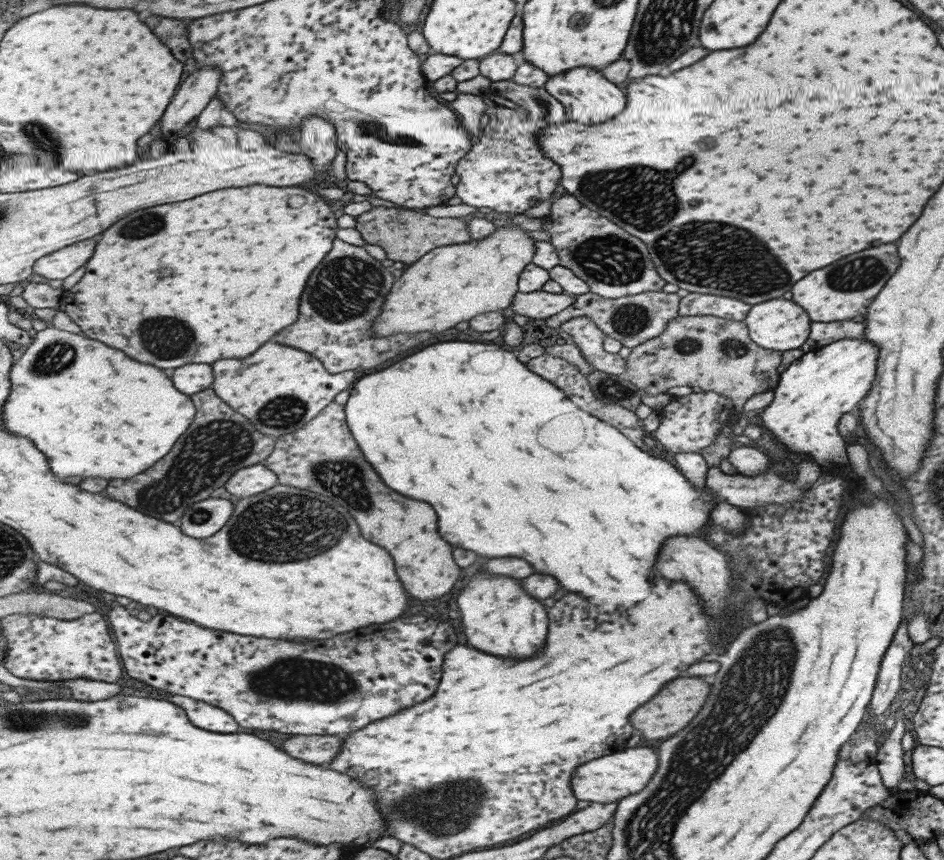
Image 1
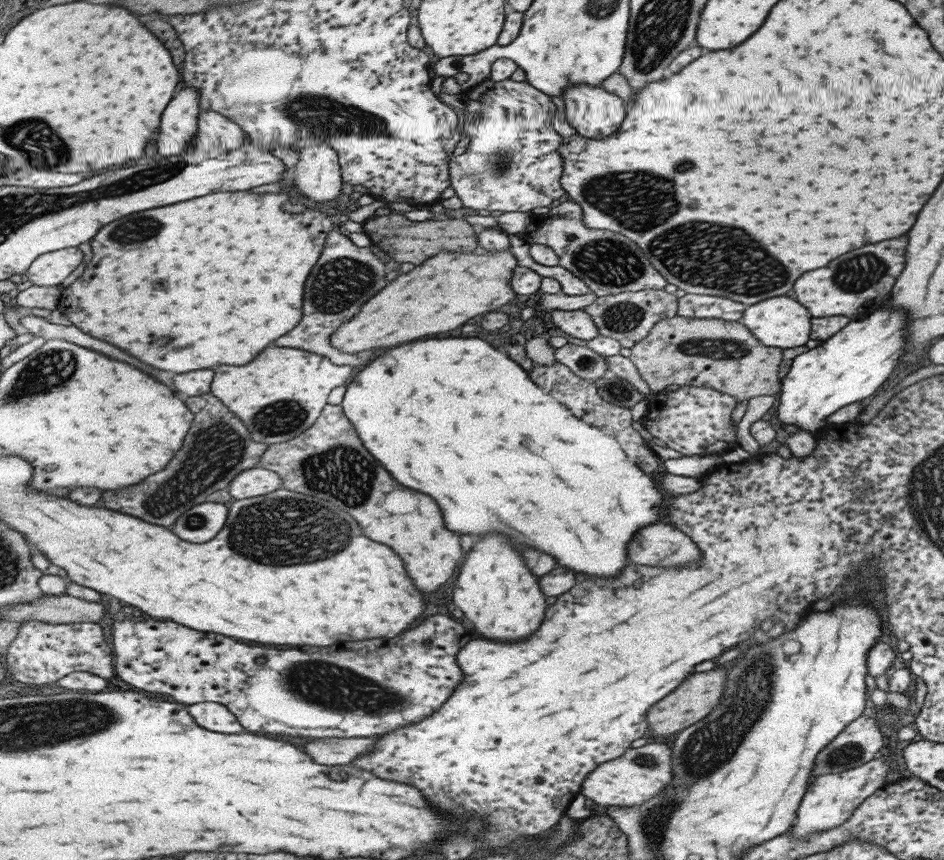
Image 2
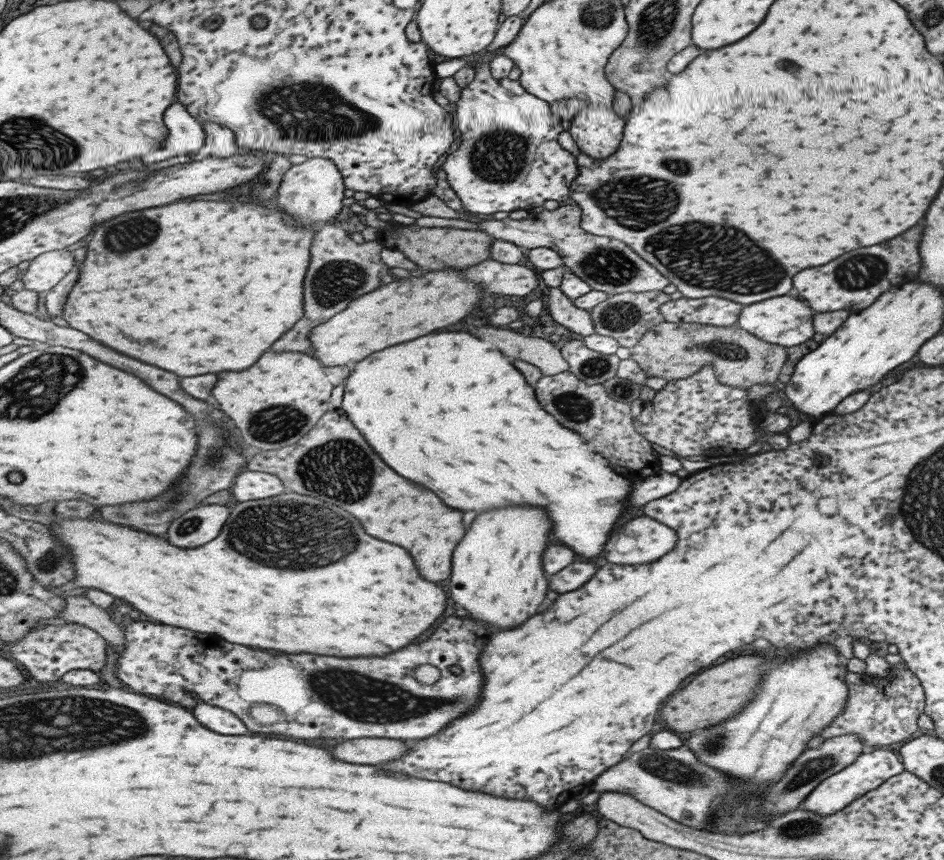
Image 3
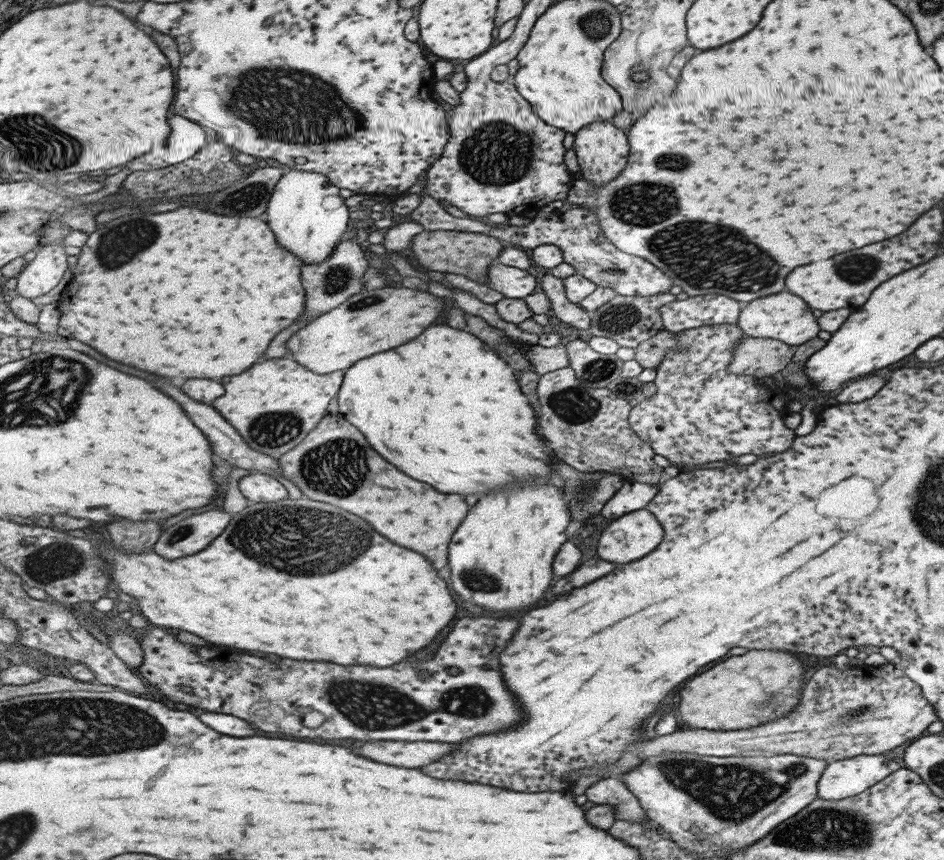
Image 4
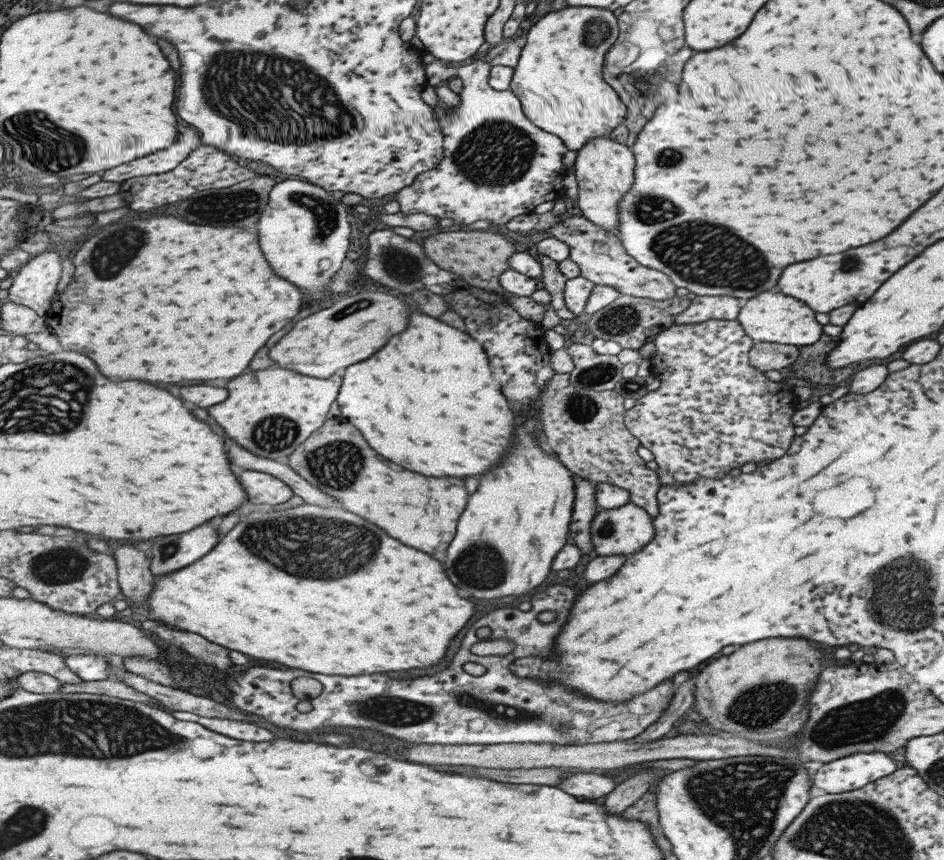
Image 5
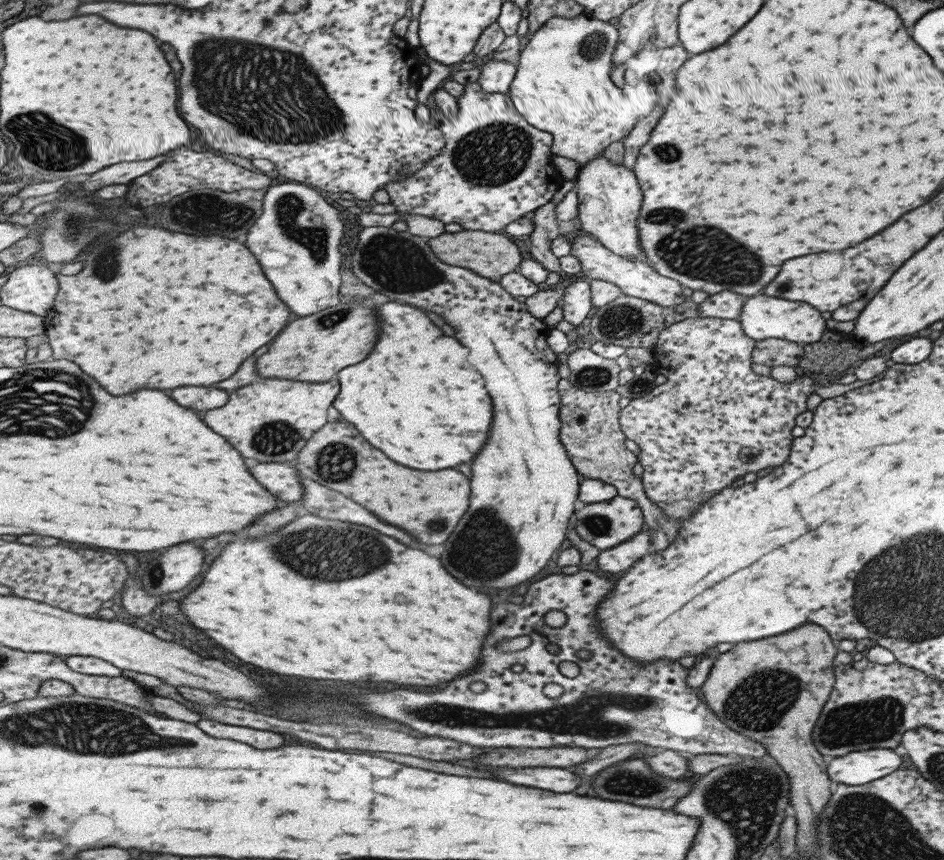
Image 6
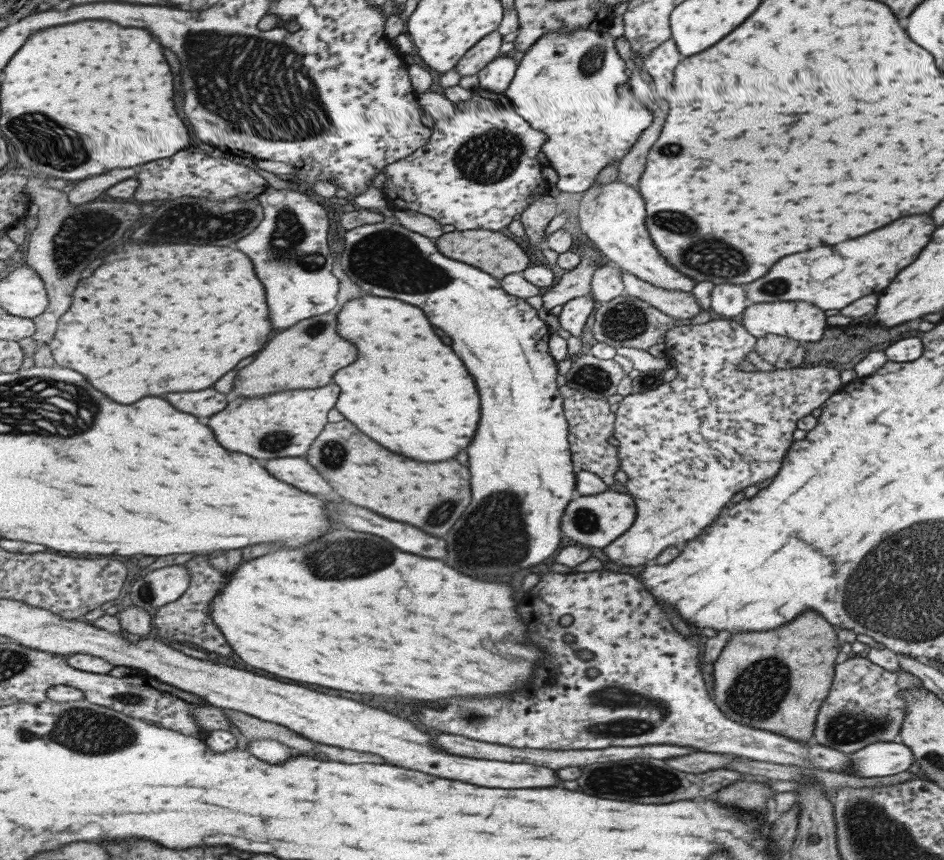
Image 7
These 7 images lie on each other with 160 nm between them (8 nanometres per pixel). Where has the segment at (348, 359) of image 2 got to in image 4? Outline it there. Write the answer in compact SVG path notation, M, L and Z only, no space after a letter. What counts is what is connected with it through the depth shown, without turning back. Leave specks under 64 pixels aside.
M344 240L338 244L336 252L319 266L303 266L303 280L305 280L305 288L307 288L307 314L301 318L301 322L293 324L293 328L287 328L285 332L281 332L281 336L277 336L277 340L273 340L273 348L265 354L269 360L273 358L283 358L287 354L287 340L303 326L307 326L311 320L315 320L317 316L332 311L340 304L343 304L349 296L359 294L363 290L363 282L361 278L367 268L369 268L369 260L367 260L367 250L357 241Z

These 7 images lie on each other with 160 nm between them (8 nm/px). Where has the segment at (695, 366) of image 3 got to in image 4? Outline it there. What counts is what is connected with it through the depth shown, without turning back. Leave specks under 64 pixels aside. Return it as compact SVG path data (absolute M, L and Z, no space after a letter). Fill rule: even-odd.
M664 329L659 330L653 335L653 338L645 340L635 349L635 359L644 368L655 370L663 362L669 350L676 347L676 344L675 332ZM744 336L734 348L734 355L726 369L736 375L761 379L773 376L791 360L794 347L779 340L755 340Z

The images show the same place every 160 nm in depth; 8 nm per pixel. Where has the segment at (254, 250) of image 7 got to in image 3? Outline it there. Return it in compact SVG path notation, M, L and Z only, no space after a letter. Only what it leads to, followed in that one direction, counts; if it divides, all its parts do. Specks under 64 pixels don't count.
M309 158L305 162L293 165L285 174L278 190L276 203L283 208L299 224L311 224L303 228L312 228L318 222L329 224L335 220L345 208L344 176L340 168L330 158Z

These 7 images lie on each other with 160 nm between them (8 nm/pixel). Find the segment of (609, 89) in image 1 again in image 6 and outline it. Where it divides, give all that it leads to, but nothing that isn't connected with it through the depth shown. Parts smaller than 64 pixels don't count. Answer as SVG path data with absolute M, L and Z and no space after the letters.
M604 154L592 160L578 172L581 230L598 238L619 256L646 260L640 239L640 212L644 206L644 192L636 172L622 164L615 164Z

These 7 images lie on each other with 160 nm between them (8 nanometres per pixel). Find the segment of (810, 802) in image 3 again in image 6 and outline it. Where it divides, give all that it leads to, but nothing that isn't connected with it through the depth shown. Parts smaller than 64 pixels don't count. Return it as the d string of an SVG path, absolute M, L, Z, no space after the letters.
M889 748L853 751L835 757L826 765L829 780L849 786L859 786L895 772L901 766L901 756Z

